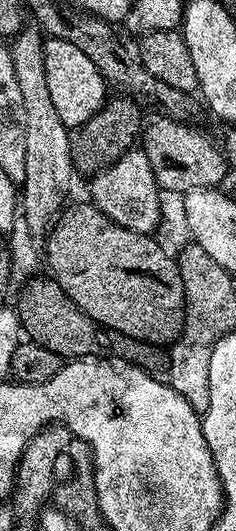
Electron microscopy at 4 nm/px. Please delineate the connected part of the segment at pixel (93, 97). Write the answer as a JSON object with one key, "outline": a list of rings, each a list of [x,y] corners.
{"outline":[[[45,38],[44,68],[46,89],[50,89],[50,102],[58,113],[58,121],[62,121],[64,127],[69,129],[80,127],[106,105],[109,88],[105,84],[102,73],[96,68],[94,61],[90,61],[90,57],[82,53],[82,49],[70,45],[70,41]]]}

